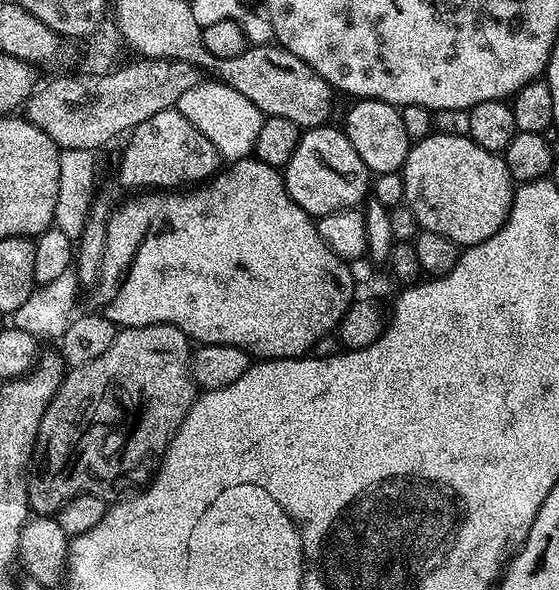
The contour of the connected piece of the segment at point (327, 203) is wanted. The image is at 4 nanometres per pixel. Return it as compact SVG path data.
M332 123L304 129L294 155L290 155L290 163L284 166L282 172L284 185L294 203L316 219L334 211L357 208L361 204L359 201L363 202L369 196L370 174L366 163L362 163L362 159L358 159L358 151L350 147L350 139L346 139L343 128L336 126L335 129Z

